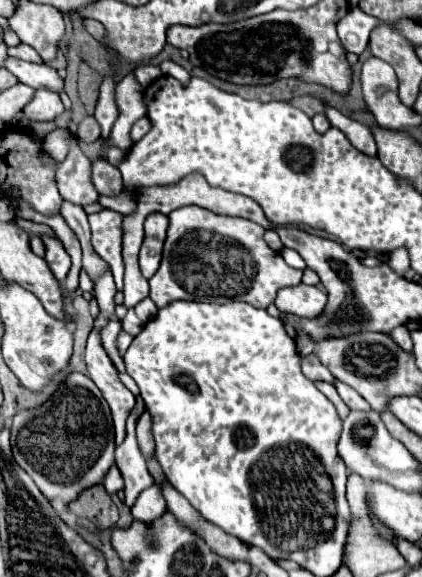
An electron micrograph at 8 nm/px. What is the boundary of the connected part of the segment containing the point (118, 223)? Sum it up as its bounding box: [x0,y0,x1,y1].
[89,210,123,290]

